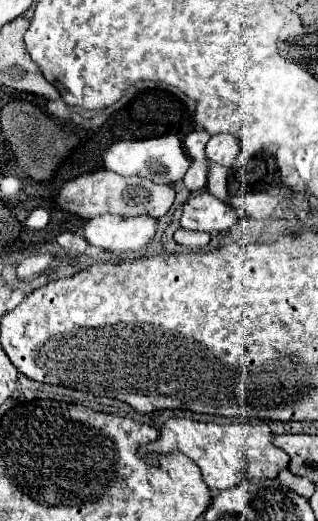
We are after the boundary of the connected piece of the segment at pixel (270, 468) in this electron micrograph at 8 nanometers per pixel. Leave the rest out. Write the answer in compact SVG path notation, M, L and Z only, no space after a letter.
M168 419L160 431L160 437L154 443L142 445L138 449L138 455L150 465L158 465L154 455L168 455L174 451L184 453L200 467L202 479L212 491L234 487L242 479L252 477L274 479L282 469L288 467L286 453L272 443L272 431L268 424L251 419L231 419L229 424L223 425L188 419Z

